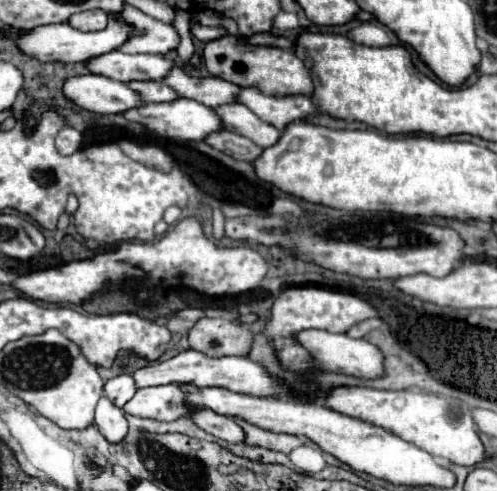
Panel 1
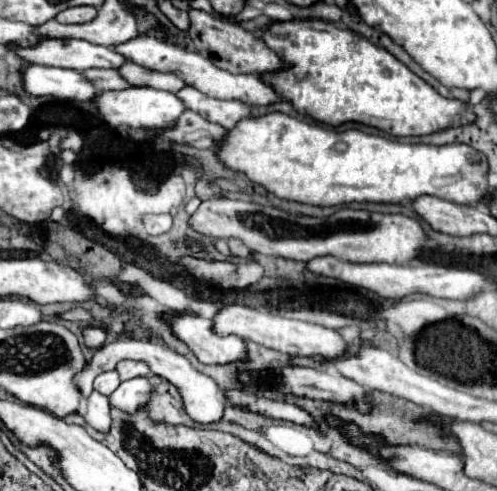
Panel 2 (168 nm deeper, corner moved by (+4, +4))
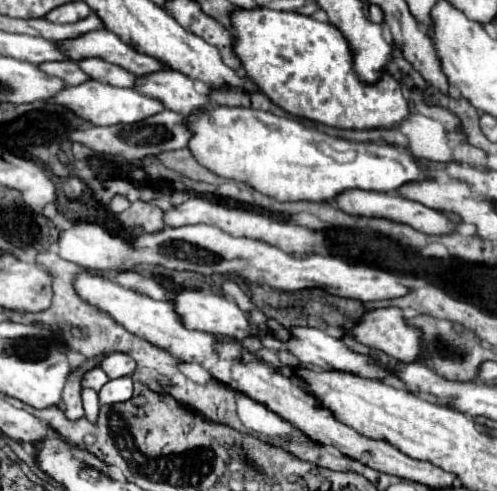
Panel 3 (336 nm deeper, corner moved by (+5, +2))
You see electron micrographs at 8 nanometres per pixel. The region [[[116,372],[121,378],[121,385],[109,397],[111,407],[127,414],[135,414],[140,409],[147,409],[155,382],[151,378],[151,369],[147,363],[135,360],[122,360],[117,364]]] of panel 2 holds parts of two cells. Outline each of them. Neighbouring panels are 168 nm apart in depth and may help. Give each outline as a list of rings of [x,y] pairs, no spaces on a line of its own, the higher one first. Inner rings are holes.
[[[122,360],[122,363],[117,364],[116,372],[122,381],[132,380],[137,377],[151,377],[151,369],[147,363],[135,360]]]
[[[151,377],[121,381],[119,388],[108,396],[111,407],[127,414],[135,414],[140,409],[147,409],[155,387],[155,382],[151,384],[149,381],[153,381]]]

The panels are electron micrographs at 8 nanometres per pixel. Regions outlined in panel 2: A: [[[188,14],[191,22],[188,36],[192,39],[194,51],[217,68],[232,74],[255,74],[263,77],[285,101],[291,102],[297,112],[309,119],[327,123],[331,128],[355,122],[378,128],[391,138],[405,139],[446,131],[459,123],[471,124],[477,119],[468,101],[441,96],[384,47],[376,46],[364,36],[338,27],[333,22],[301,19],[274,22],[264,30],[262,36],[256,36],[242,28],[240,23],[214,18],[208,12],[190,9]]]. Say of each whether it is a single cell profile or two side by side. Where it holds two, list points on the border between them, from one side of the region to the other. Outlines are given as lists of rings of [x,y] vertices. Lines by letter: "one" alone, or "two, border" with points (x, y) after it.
A: two, border (261, 36), (264, 42), (288, 66), (285, 69), (266, 73), (262, 76)

